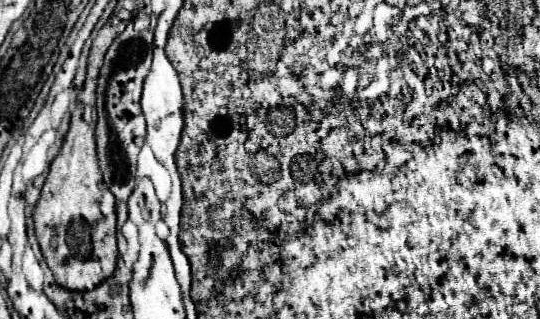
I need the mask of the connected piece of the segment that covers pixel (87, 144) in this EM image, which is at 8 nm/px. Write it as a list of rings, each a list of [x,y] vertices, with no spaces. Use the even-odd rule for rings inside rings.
[[[97,34],[91,46],[89,62],[87,62],[87,80],[83,90],[77,96],[77,108],[71,114],[71,126],[63,140],[63,146],[59,150],[59,156],[53,160],[51,170],[45,178],[45,186],[41,190],[41,198],[33,210],[33,222],[35,222],[35,236],[41,246],[43,258],[49,266],[49,270],[55,276],[55,282],[69,290],[69,292],[83,292],[93,290],[103,280],[107,280],[117,266],[117,242],[115,242],[115,196],[111,190],[103,184],[103,176],[97,164],[97,150],[95,150],[95,124],[97,124],[97,112],[95,112],[95,86],[97,86],[97,74],[103,66],[103,56],[107,52],[107,46],[111,44],[115,36]]]

